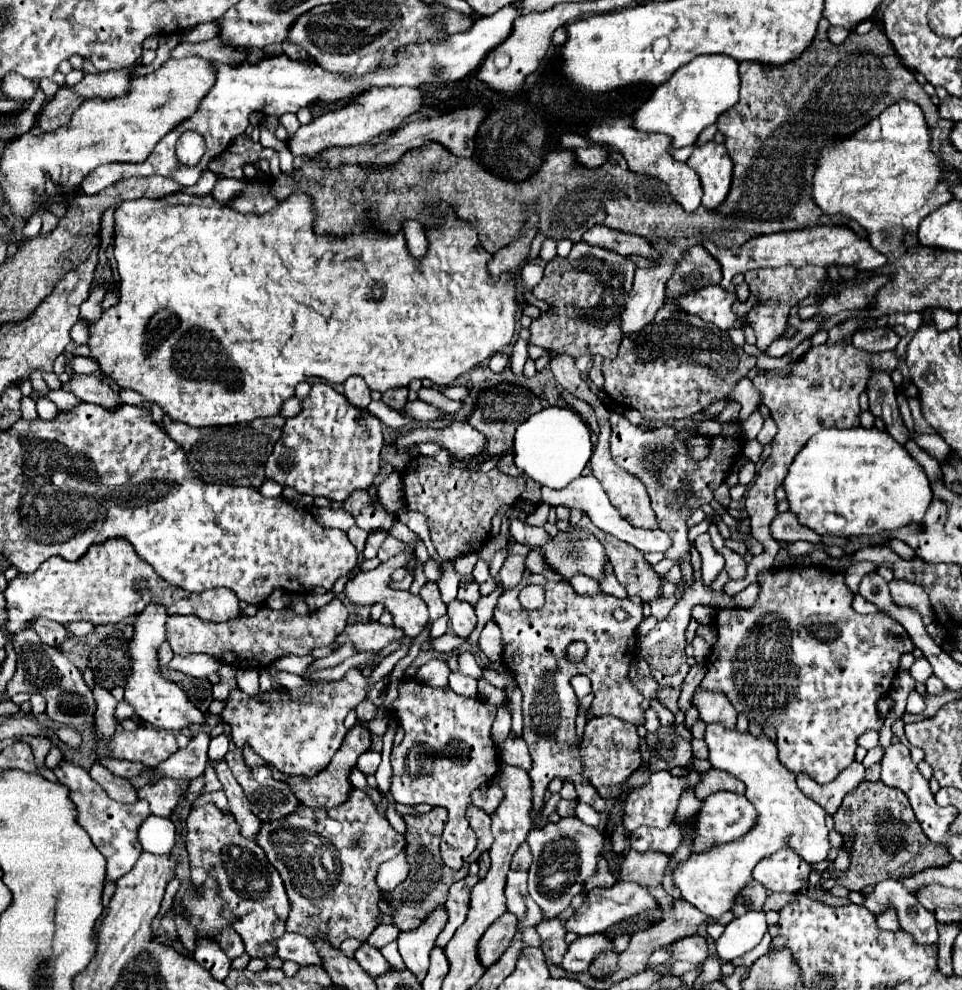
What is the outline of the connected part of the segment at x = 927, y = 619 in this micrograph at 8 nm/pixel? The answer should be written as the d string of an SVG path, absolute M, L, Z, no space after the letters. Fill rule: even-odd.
M894 579L888 585L890 585L890 593L892 593L894 603L898 603L900 607L914 607L922 615L924 625L930 625L934 621L934 611L930 607L930 599L918 583Z

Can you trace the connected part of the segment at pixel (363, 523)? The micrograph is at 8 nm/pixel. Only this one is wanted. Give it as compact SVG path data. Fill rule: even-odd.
M366 489L354 491L354 495L350 495L350 499L344 501L344 509L352 513L356 525L364 531L388 533L396 521L396 513L388 511L378 499L372 499Z

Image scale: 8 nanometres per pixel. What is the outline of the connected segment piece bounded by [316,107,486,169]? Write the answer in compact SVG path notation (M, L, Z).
M468 107L468 109L458 109L454 113L448 115L440 115L436 119L420 119L420 121L410 121L406 125L402 125L396 133L392 133L384 143L380 145L350 145L350 147L328 147L326 151L318 153L318 167L338 167L338 165L354 165L354 163L376 163L376 165L390 165L396 163L406 151L422 147L426 141L438 141L440 145L444 145L450 153L458 155L458 157L472 157L474 153L474 135L478 125L484 121L486 111L482 107Z

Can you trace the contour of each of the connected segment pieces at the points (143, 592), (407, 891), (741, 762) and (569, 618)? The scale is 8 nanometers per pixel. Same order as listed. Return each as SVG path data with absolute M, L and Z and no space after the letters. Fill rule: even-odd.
M114 539L114 543L106 543L106 547L90 547L90 551L86 551L86 555L74 563L50 557L34 573L20 573L8 581L4 597L8 619L2 627L10 633L22 631L40 617L58 623L120 623L126 617L140 615L150 603L164 605L168 615L196 615L208 623L222 623L240 615L238 597L230 593L230 589L210 589L204 593L182 591L164 579L158 579L156 571L148 563L142 563L142 559L134 555L134 549L124 539Z
M434 807L430 813L418 815L418 817L404 817L406 821L406 843L408 843L408 863L410 863L410 875L408 879L398 885L392 893L386 893L384 899L390 901L396 907L394 925L400 931L414 931L422 925L422 921L438 907L444 907L446 893L452 883L458 879L464 879L468 875L468 867L462 867L458 871L444 865L440 857L440 839L442 829L446 825L446 811L442 807Z
M708 723L704 741L710 749L708 761L714 769L728 771L746 785L746 799L754 805L758 817L756 825L742 837L706 853L692 853L686 863L674 871L674 883L682 891L682 899L692 903L708 917L720 917L732 909L740 891L752 881L752 869L756 861L770 855L776 849L788 847L800 859L814 865L828 857L828 827L824 823L824 809L810 797L802 795L796 785L796 777L786 771L778 761L778 749L766 733L752 735L742 733L736 727L722 723Z
M528 575L524 577L514 589L504 591L498 597L496 609L494 609L494 621L502 631L502 643L504 643L504 651L502 651L502 663L506 665L506 669L514 675L516 685L522 691L522 717L524 717L524 741L530 749L530 755L534 759L534 767L530 771L530 779L532 779L532 789L534 789L534 811L532 811L532 819L534 815L538 815L538 811L542 809L542 797L544 791L548 787L548 783L556 777L564 777L564 775L578 775L578 787L584 787L584 803L592 805L598 813L602 813L606 809L606 801L596 793L596 789L592 787L592 783L582 775L582 763L580 763L580 739L574 727L576 715L578 715L578 697L570 685L570 679L578 673L588 675L590 683L592 683L592 705L590 705L590 715L592 717L602 717L602 715L614 715L622 721L640 725L644 723L644 709L640 707L642 703L642 693L632 685L628 673L630 673L630 663L634 661L638 649L636 649L636 629L643 620L642 607L634 605L630 599L616 599L614 595L606 595L606 593L598 593L598 595L578 595L572 585L568 581L560 581L560 583L550 583L546 581L542 575ZM526 585L542 585L544 593L546 593L546 603L542 605L542 609L536 611L528 611L520 605L518 601L518 593L526 587ZM616 607L624 607L628 611L628 619L624 621L616 621L612 611ZM574 641L584 641L588 645L588 655L580 661L580 663L572 663L566 657L566 649L570 643Z

